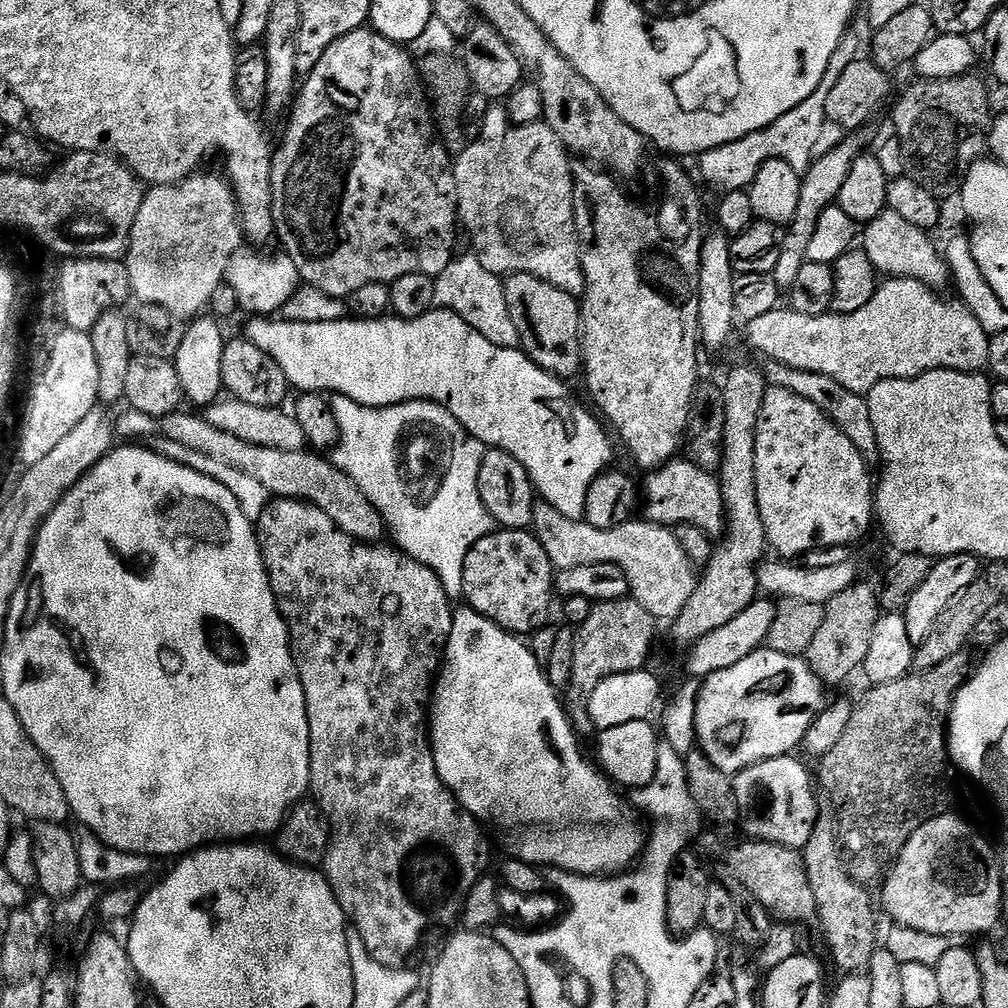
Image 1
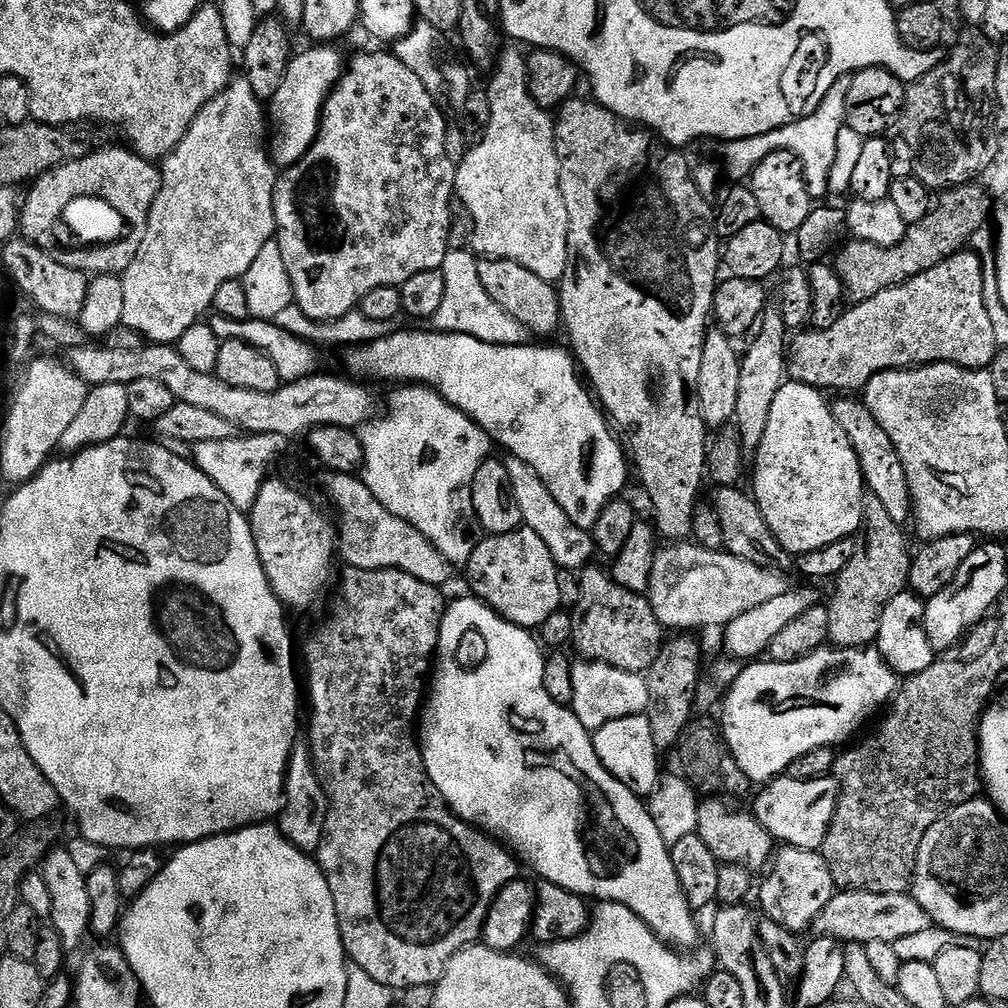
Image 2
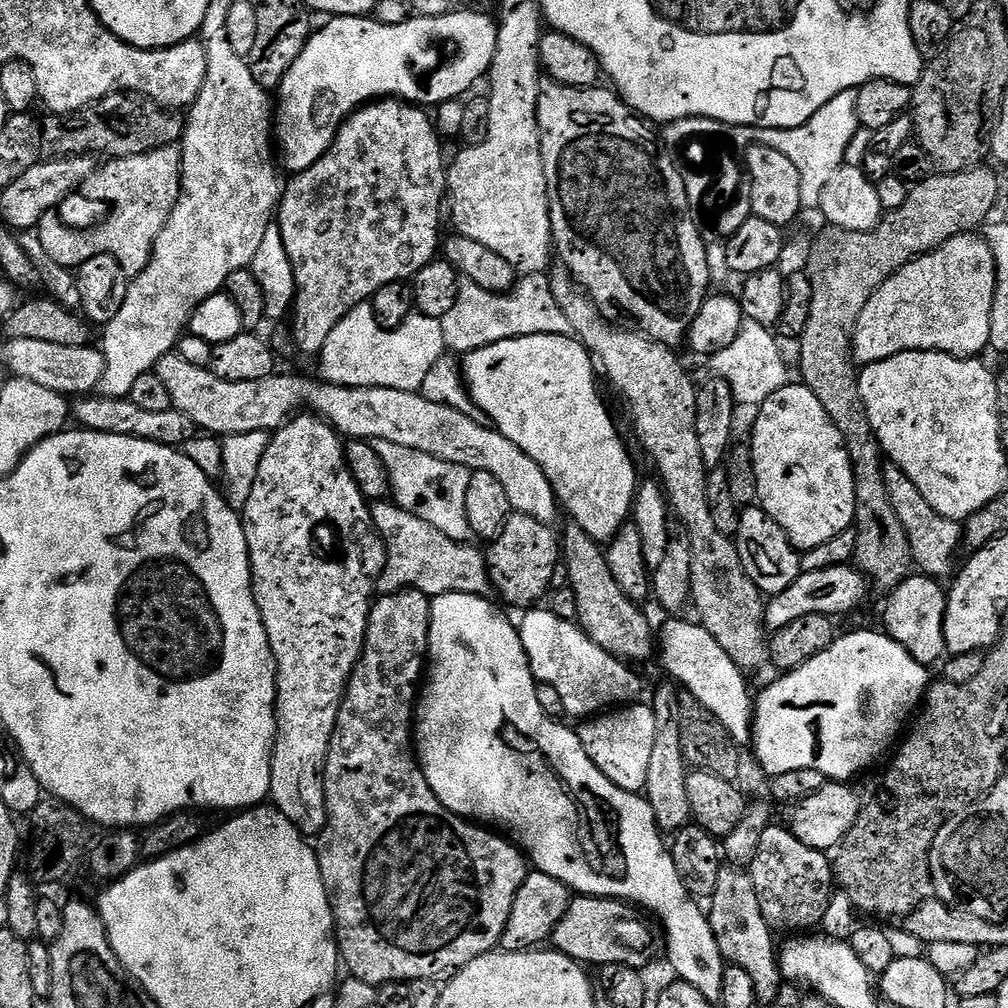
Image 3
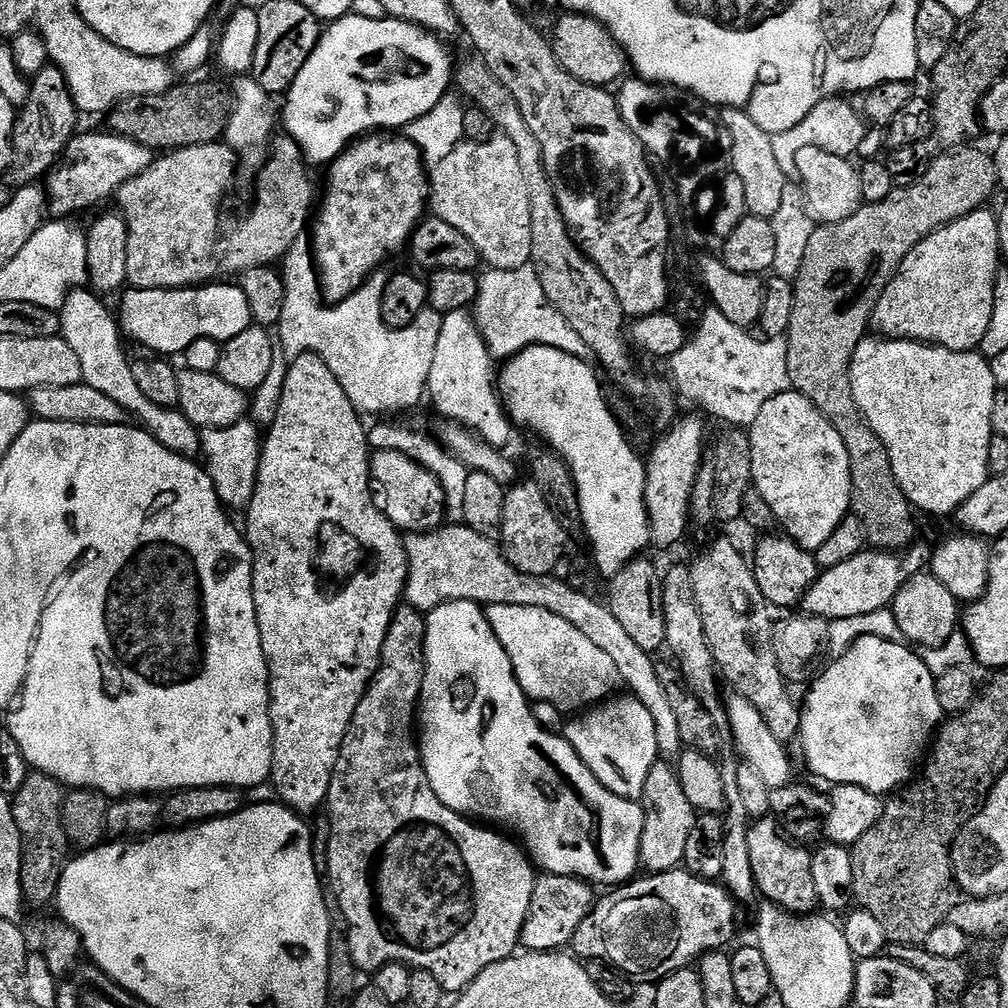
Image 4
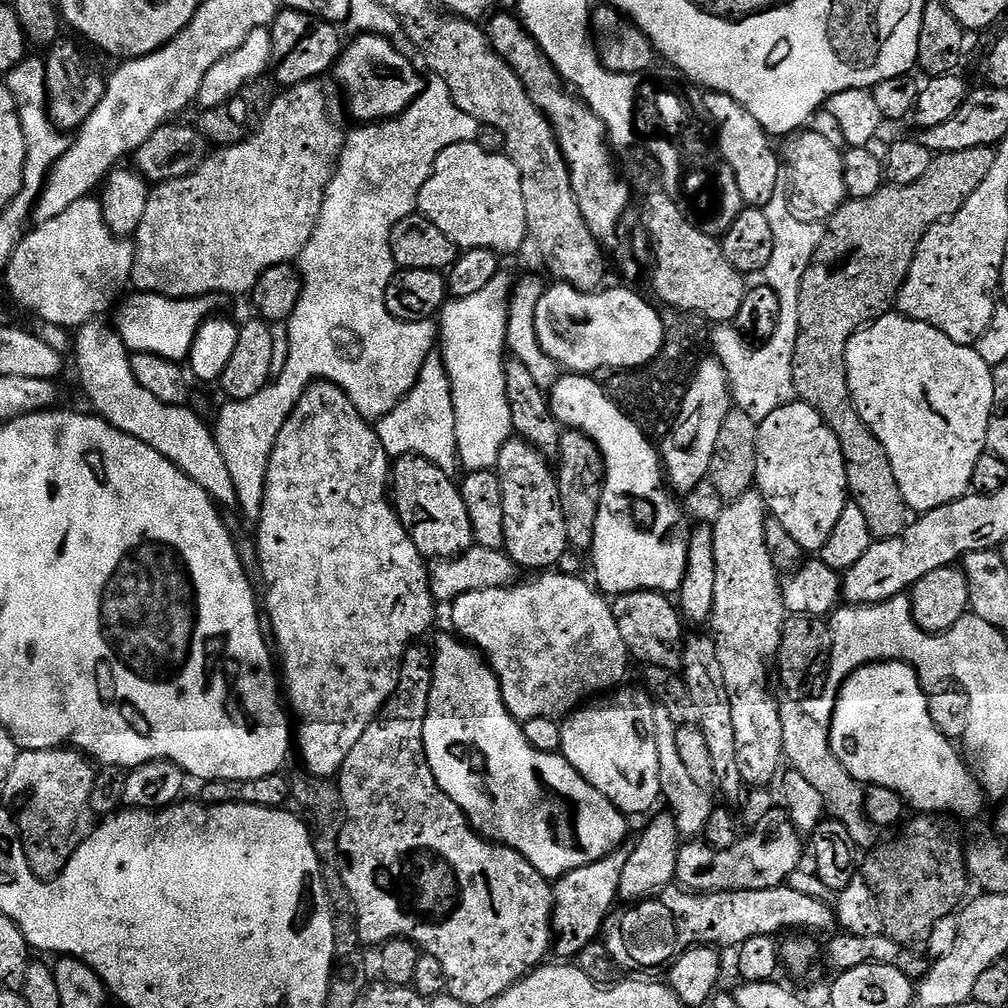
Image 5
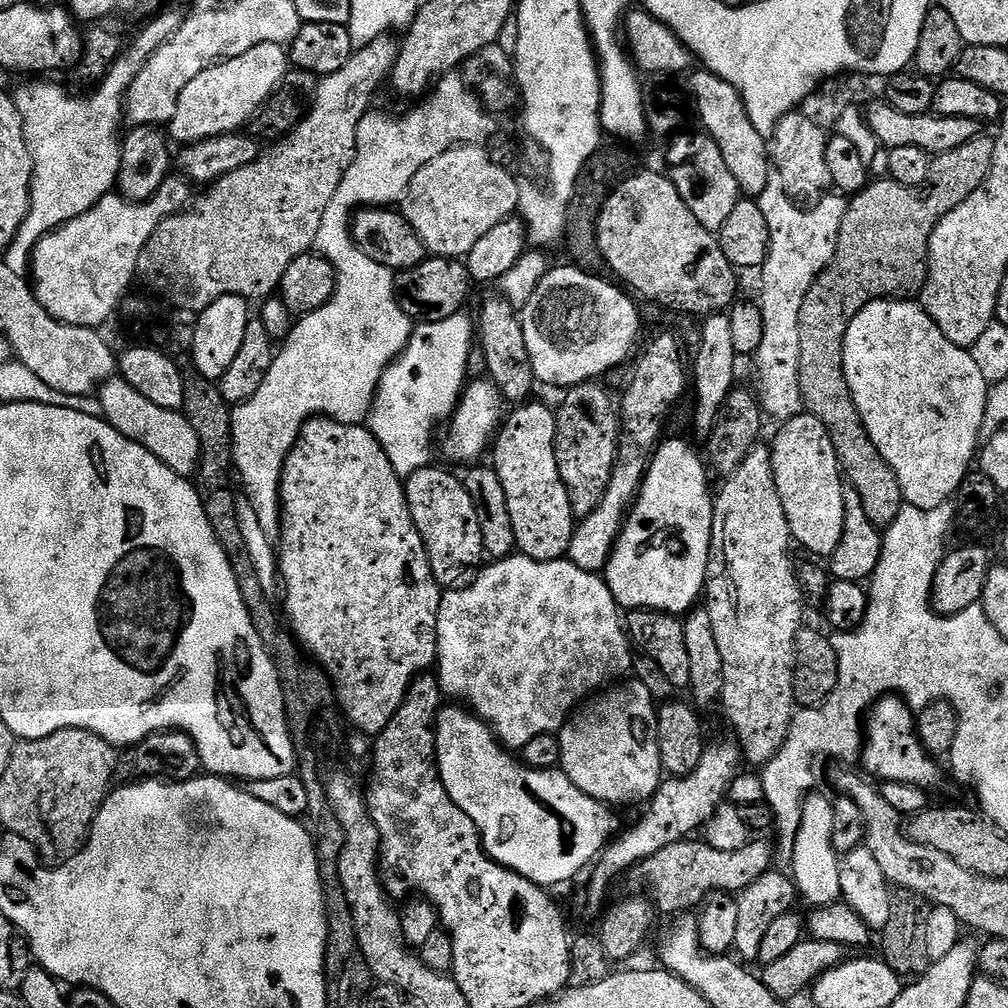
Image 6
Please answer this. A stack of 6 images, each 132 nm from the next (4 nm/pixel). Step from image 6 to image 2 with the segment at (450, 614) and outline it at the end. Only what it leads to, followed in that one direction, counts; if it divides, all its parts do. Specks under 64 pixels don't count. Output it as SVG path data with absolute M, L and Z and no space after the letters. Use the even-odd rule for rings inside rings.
M591 662L573 663L572 670L574 694L570 707L576 713L578 722L582 722L582 726L589 732L597 732L606 726L606 722L614 722L618 718L643 716L647 713L650 690L647 679L641 673Z

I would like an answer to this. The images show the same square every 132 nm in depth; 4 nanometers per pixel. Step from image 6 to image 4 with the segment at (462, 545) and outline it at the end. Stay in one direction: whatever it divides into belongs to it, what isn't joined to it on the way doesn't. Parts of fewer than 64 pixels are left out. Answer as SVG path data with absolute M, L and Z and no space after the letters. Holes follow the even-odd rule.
M381 448L371 453L368 469L372 472L373 502L401 533L434 532L445 523L444 487L430 470L406 458L406 454L398 454L398 450Z

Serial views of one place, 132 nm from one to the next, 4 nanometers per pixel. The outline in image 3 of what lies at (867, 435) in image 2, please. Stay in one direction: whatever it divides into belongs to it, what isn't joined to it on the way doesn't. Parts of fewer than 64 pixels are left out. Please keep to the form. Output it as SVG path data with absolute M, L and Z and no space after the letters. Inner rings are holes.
M885 463L884 477L886 488L890 490L890 502L894 502L894 514L898 514L898 522L902 522L902 530L906 530L906 538L910 542L912 563L923 575L933 578L951 577L957 571L956 551L962 548L962 528L957 521L946 518L922 498L922 490L906 478L906 474L898 465Z

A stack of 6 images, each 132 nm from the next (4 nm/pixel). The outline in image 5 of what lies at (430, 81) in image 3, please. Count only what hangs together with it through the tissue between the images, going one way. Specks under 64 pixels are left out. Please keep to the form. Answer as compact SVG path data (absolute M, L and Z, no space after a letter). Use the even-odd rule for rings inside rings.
M360 34L352 45L345 47L334 65L336 80L348 95L356 122L379 122L400 116L420 96L422 79L416 68L392 45L386 36Z

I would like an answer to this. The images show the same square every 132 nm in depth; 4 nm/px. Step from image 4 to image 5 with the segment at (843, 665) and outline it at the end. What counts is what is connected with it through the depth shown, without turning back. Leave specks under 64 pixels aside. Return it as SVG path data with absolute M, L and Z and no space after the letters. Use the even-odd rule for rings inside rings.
M882 660L863 664L839 685L836 708L830 721L832 749L838 754L838 762L861 785L877 784L899 794L909 805L924 814L934 814L950 808L964 820L972 820L984 808L986 793L979 779L968 773L966 765L956 753L957 745L948 740L934 726L928 709L929 693L922 678L902 660Z

